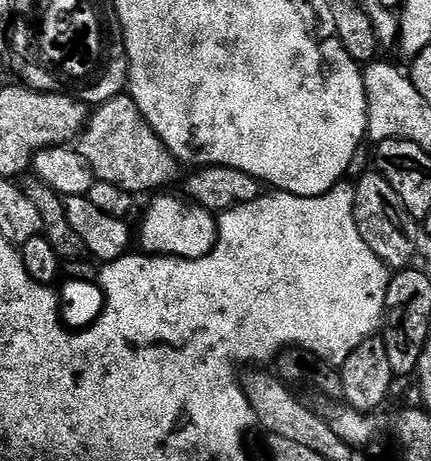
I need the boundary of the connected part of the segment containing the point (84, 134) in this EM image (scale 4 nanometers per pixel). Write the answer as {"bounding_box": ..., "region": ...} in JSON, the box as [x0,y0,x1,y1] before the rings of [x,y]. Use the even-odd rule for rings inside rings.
{"bounding_box":[78,93,178,192],"region":[[[127,93],[97,105],[91,111],[78,139],[78,151],[86,158],[95,177],[106,184],[114,184],[114,188],[160,192],[171,187],[168,185],[176,178],[178,163],[175,156],[168,151],[166,144],[162,144],[154,128],[150,128],[140,114],[138,104],[134,104]]]}

